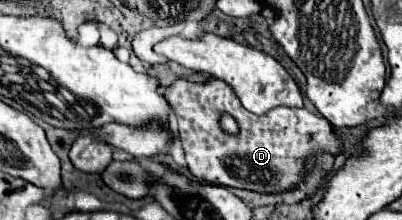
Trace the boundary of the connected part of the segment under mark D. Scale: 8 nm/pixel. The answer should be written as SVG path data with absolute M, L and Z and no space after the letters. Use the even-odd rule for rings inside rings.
M211 79L203 85L173 81L165 91L165 99L169 99L167 103L179 121L179 135L189 171L201 183L249 189L257 193L283 193L295 189L303 181L305 163L309 159L317 159L323 153L331 153L335 157L343 151L343 143L337 139L325 117L309 111L307 107L275 107L265 115L253 115L221 79ZM223 113L229 113L237 121L237 135L223 129Z

